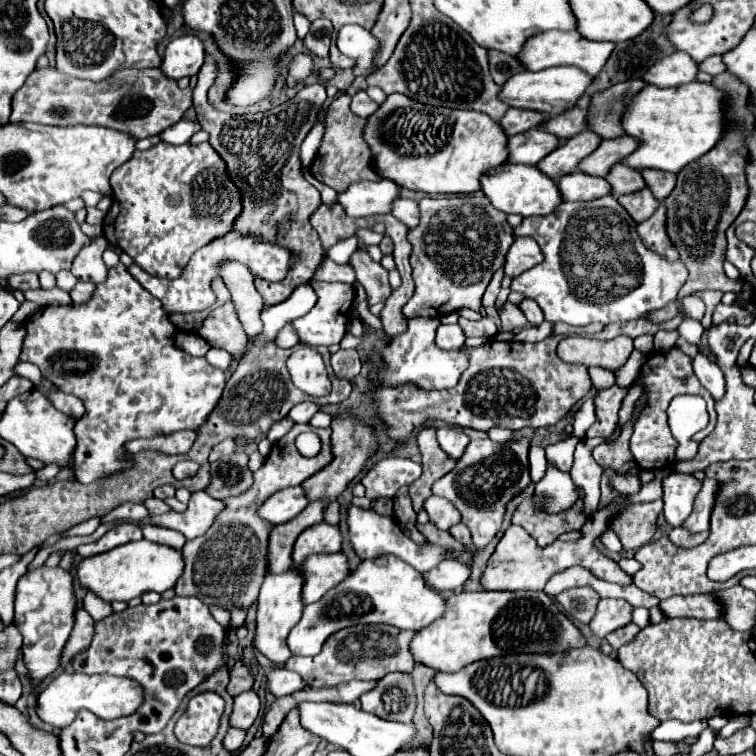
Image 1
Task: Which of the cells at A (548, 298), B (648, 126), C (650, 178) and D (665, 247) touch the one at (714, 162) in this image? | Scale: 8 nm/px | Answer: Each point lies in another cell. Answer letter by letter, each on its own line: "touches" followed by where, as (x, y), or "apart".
A: touches (686, 269)
B: touches (723, 127)
C: touches (672, 190)
D: touches (667, 233)

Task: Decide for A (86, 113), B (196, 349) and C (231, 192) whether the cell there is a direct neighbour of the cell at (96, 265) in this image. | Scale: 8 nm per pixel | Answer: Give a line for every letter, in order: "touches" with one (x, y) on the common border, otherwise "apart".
A: apart
B: apart
C: touches (106, 239)

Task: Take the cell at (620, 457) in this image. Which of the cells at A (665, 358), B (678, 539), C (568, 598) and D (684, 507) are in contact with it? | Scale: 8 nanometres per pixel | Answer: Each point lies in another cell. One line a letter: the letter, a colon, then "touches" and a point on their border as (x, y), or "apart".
A: touches (630, 438)
B: apart
C: apart
D: apart

